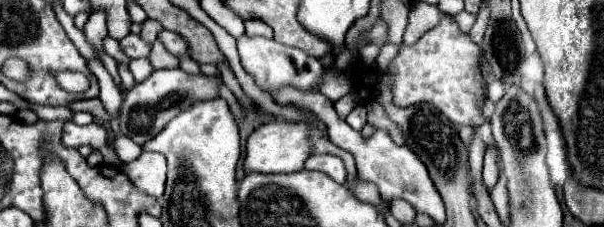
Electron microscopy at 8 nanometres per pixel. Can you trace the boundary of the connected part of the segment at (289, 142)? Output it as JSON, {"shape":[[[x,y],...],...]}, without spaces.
{"shape":[[[270,121],[260,125],[250,137],[246,145],[246,171],[258,173],[294,173],[304,169],[304,161],[312,153],[310,127],[308,123],[292,123],[292,121]]]}

